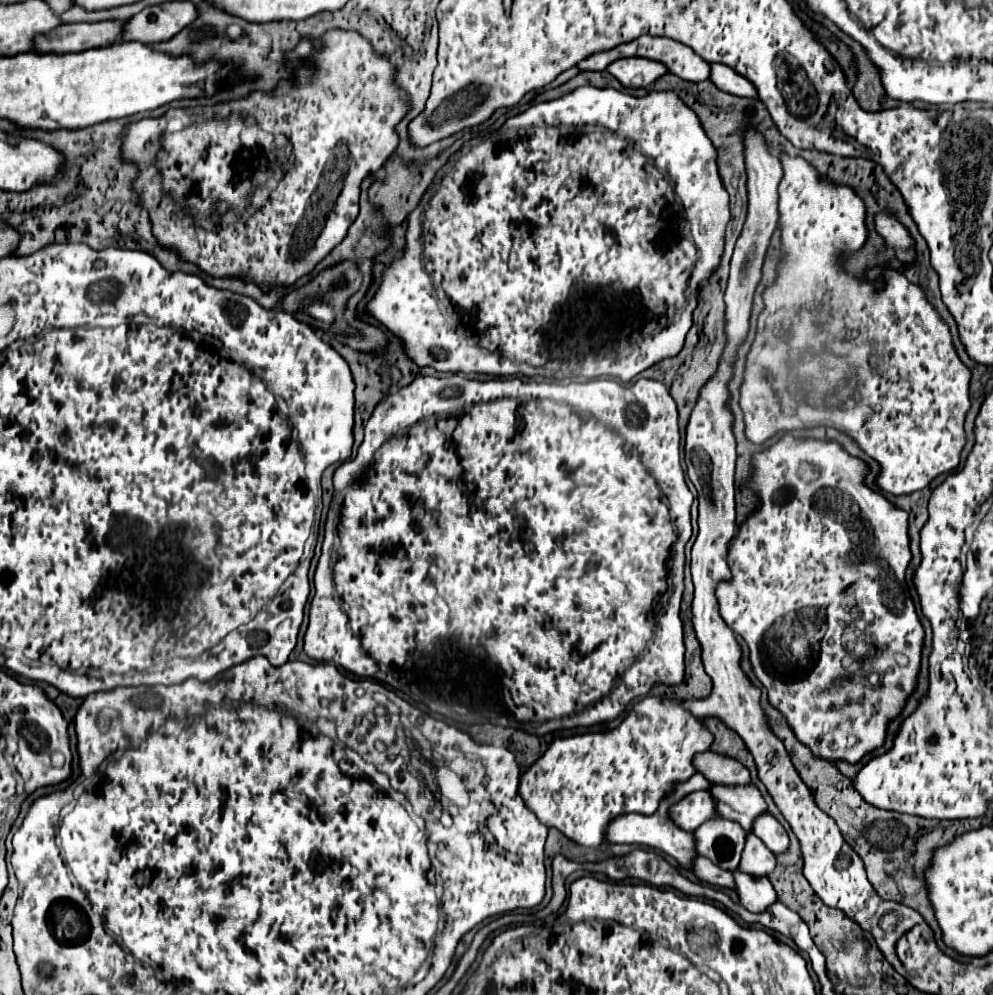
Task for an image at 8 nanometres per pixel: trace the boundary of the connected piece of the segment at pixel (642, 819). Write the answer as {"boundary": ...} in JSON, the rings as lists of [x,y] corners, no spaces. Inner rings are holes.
{"boundary":[[[695,773],[689,781],[679,783],[675,793],[665,797],[659,805],[659,809],[653,815],[621,815],[615,821],[611,821],[611,825],[607,827],[607,839],[609,843],[637,843],[637,845],[647,845],[651,849],[659,849],[671,857],[675,857],[679,861],[681,867],[685,869],[693,869],[693,861],[697,859],[697,851],[695,851],[695,833],[691,831],[683,831],[681,827],[675,827],[669,809],[679,803],[679,799],[683,799],[683,795],[689,795],[691,791],[703,791],[713,787],[713,783],[709,783],[709,779],[701,773]]]}

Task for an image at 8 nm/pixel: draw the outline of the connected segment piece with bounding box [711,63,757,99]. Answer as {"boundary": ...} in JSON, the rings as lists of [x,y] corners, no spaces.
{"boundary":[[[713,63],[713,65],[711,65],[711,81],[713,81],[721,91],[727,91],[727,93],[731,93],[731,95],[757,99],[757,91],[755,91],[755,87],[751,87],[751,81],[745,79],[743,75],[735,73],[735,71],[733,71],[731,67],[727,67],[727,65]]]}

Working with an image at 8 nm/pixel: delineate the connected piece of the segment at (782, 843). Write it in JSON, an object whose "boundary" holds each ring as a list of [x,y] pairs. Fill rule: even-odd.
{"boundary":[[[769,813],[761,815],[755,825],[753,825],[755,835],[773,851],[773,853],[783,853],[789,847],[789,835],[783,829],[783,825]]]}

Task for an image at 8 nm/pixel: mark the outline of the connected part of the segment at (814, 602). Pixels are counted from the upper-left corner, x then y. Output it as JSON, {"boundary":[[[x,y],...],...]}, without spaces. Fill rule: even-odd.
{"boundary":[[[785,435],[781,441],[771,445],[769,449],[765,449],[761,453],[755,453],[753,465],[755,465],[755,475],[747,485],[755,493],[759,493],[763,505],[761,505],[759,511],[749,515],[749,519],[741,525],[739,535],[729,545],[729,559],[727,561],[731,565],[733,579],[719,583],[719,587],[715,591],[715,595],[719,599],[721,617],[725,619],[725,623],[737,635],[741,635],[747,641],[747,645],[751,649],[749,659],[753,663],[757,679],[769,691],[769,701],[787,717],[787,723],[795,731],[797,739],[801,743],[809,745],[811,751],[815,755],[821,755],[823,759],[829,759],[829,761],[845,759],[849,763],[857,763],[865,753],[883,745],[887,723],[893,717],[899,715],[899,711],[905,705],[905,699],[911,695],[911,691],[915,689],[915,683],[917,683],[917,673],[919,673],[919,663],[921,663],[921,647],[923,647],[923,625],[917,617],[913,599],[911,599],[907,583],[905,583],[905,569],[911,561],[909,535],[907,535],[907,513],[893,507],[877,491],[871,491],[869,487],[865,487],[863,477],[867,473],[867,465],[863,461],[851,457],[849,453],[845,453],[841,449],[841,445],[837,445],[837,443],[815,441],[815,439],[801,441],[801,439],[793,439],[791,435]],[[859,629],[865,629],[865,631],[871,629],[871,635],[879,635],[877,637],[879,641],[873,639],[873,645],[877,645],[877,647],[869,647],[869,649],[875,651],[873,655],[869,655],[865,659],[859,659],[859,661],[851,659],[851,663],[847,665],[847,663],[843,663],[841,657],[843,657],[849,641],[855,639],[855,643],[859,643],[857,641],[857,631]],[[895,655],[905,655],[909,659],[909,663],[899,665]]]}

